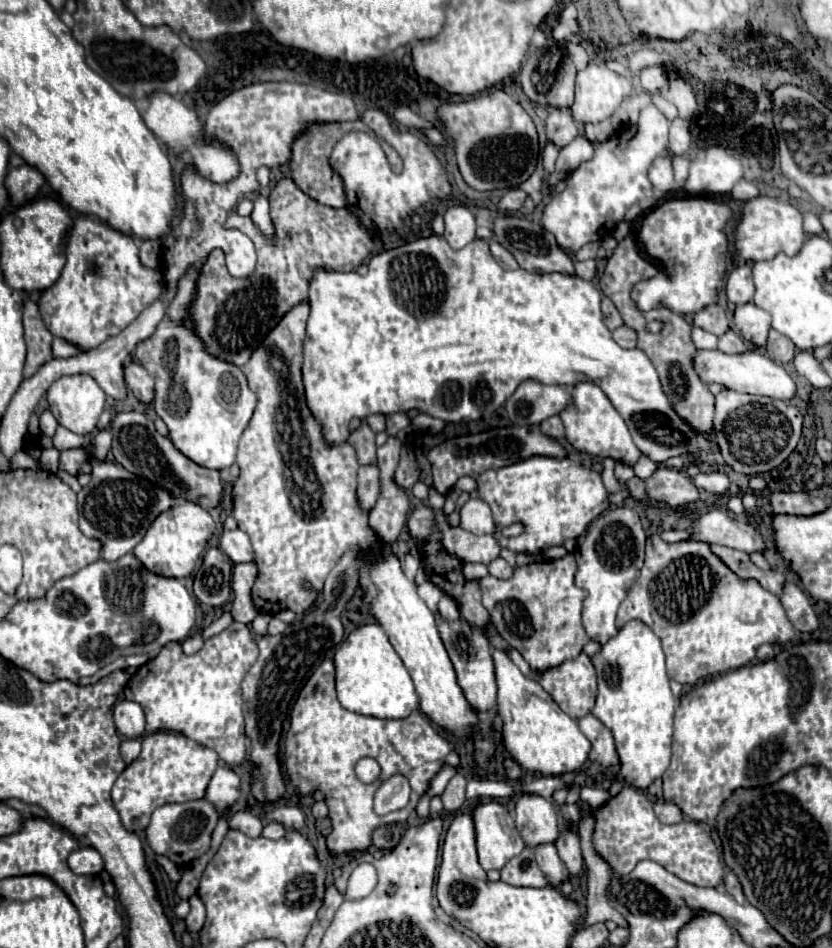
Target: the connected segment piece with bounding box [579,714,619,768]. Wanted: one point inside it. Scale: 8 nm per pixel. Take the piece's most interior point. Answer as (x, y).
(604, 752)

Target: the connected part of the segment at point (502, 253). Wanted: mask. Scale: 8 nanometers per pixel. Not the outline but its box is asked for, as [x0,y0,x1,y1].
[489,238,519,270]

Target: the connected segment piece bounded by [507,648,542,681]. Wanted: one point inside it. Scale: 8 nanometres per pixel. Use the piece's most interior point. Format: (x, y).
(513, 654)

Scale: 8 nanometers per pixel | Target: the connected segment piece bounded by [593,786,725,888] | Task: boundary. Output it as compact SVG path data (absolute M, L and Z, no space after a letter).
M625 786L617 796L597 808L593 848L609 864L611 884L627 876L641 860L653 860L677 878L695 886L715 888L725 878L719 850L709 832L705 832L697 822L661 824L653 814L649 798L633 786Z

